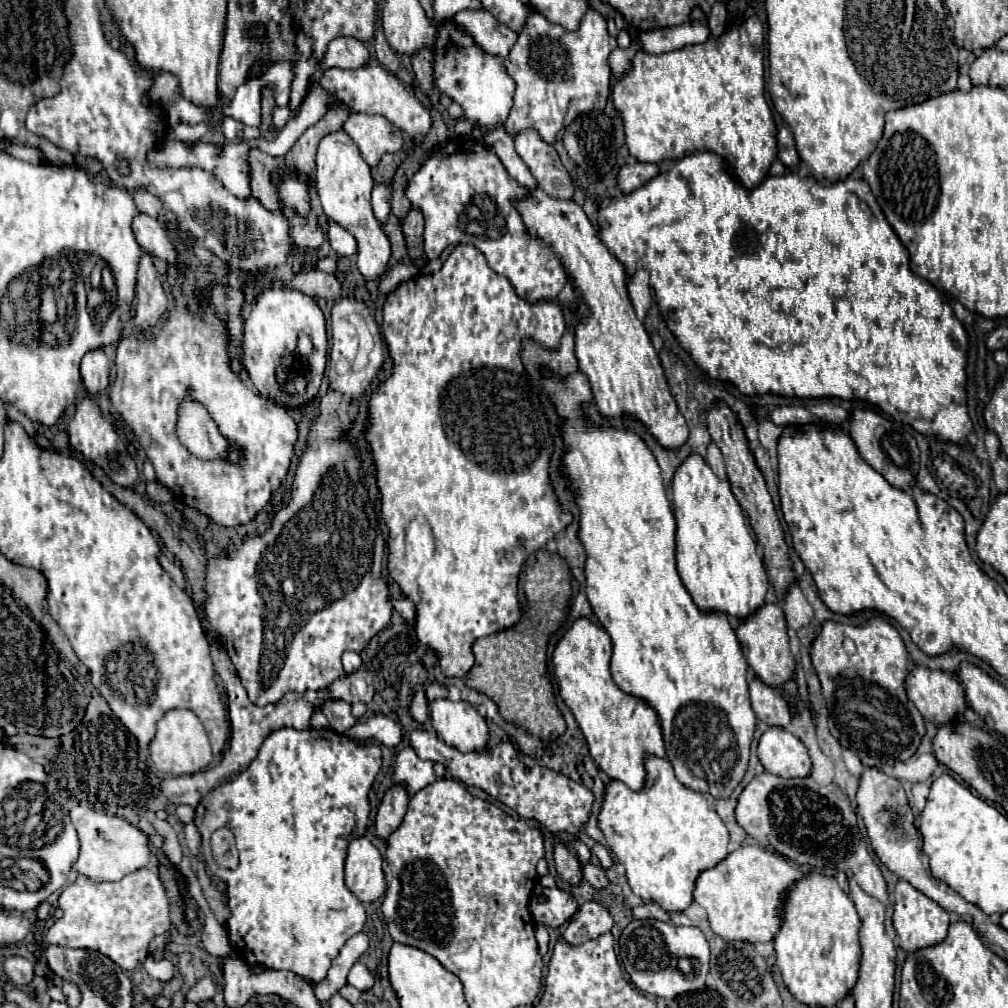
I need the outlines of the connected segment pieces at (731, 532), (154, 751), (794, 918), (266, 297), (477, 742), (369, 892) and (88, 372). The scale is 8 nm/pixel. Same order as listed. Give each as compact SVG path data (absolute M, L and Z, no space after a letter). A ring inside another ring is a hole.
M698 454L686 458L686 462L676 470L672 480L674 494L674 518L676 518L676 562L678 574L690 592L694 604L702 612L722 612L736 620L750 618L760 606L766 604L768 594L768 576L764 570L762 556L758 554L756 540L750 532L750 526L742 514L740 504L736 502L730 482L720 480L706 460Z
M170 710L160 722L158 732L150 744L150 756L154 766L162 774L170 776L184 776L204 770L212 762L212 750L206 736L206 730L198 716L194 712L182 712L182 710Z
M808 874L786 896L784 922L774 938L776 964L792 996L806 1006L836 1006L858 982L860 916L834 878Z
M290 288L264 290L246 320L242 348L246 356L244 366L262 398L292 410L308 404L318 394L328 356L328 338L324 314L314 298ZM302 332L314 342L314 352L308 358L296 352L296 342Z
M436 698L430 702L430 718L438 736L442 736L448 746L460 752L486 748L488 726L472 704Z
M354 838L346 854L346 886L360 902L374 902L386 890L380 852L364 838Z
M92 350L86 352L80 364L80 372L82 372L82 382L84 388L90 394L98 394L104 392L108 388L110 382L110 362L104 356L102 350Z

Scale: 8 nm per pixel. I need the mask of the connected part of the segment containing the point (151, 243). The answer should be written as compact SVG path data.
M136 216L134 222L132 222L132 230L134 230L134 236L136 236L138 244L146 252L156 254L158 258L162 258L166 262L178 264L178 252L174 250L172 240L168 238L166 230L162 228L162 224L156 218Z

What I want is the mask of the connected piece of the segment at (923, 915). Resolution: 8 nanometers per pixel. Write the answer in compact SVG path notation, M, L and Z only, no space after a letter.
M898 880L894 888L894 928L897 943L906 952L914 952L918 948L934 946L942 942L948 934L948 924L950 924L950 914L934 900L924 896L920 890L916 890L912 884L906 880Z

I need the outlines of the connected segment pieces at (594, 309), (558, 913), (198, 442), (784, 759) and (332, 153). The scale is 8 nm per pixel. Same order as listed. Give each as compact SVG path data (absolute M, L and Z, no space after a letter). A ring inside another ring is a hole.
M532 190L528 200L516 202L528 230L542 238L562 258L572 274L576 292L588 306L588 316L576 326L576 358L592 384L594 406L602 418L630 416L642 422L664 450L678 450L688 440L688 426L668 390L658 354L636 318L628 298L622 264L608 252L582 206L574 200L558 200L542 190Z
M536 886L530 896L530 912L536 922L558 928L572 918L578 910L578 902L564 890L560 888L542 888Z
M184 400L180 404L178 438L194 456L202 460L212 458L230 458L234 462L238 460L238 452L230 448L226 438L218 432L214 420L198 402Z
M768 728L758 742L762 766L780 778L808 778L812 760L806 746L784 728Z
M344 130L332 132L322 138L316 154L316 190L324 208L324 214L348 230L358 242L358 270L366 280L380 280L388 270L390 242L376 222L370 206L370 192L374 188L372 168L364 162L356 142L344 134Z

